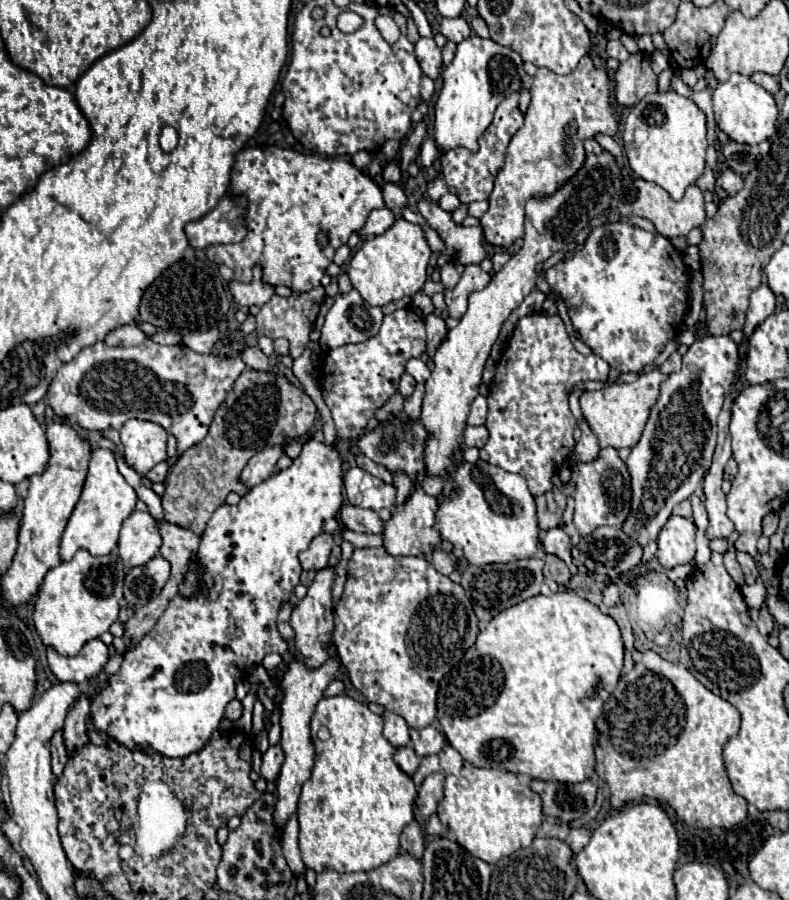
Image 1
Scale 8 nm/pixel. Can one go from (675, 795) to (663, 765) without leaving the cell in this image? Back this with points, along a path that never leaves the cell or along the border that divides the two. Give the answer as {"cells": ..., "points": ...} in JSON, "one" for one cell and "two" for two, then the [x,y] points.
{"cells":"one","points":[[664,780]]}

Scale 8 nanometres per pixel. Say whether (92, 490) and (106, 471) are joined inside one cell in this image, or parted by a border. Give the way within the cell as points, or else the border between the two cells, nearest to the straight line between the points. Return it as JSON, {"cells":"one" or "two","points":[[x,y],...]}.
{"cells":"one","points":[[103,483]]}

